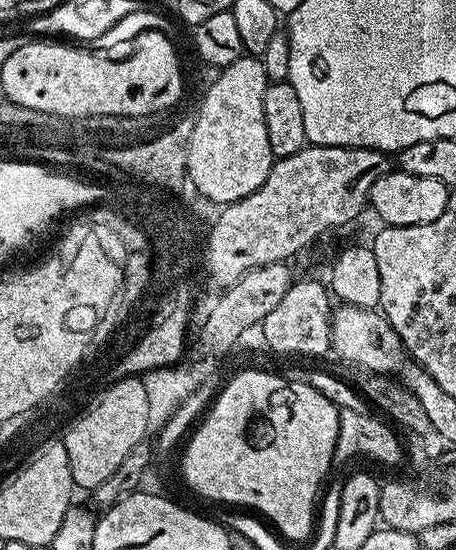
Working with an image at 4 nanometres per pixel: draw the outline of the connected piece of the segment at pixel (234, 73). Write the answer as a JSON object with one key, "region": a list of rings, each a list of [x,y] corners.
{"region":[[[245,54],[232,64],[223,67],[218,78],[207,90],[198,110],[196,120],[189,129],[187,152],[187,179],[193,182],[203,199],[226,205],[244,199],[260,187],[272,171],[276,157],[268,142],[268,132],[263,114],[263,96],[270,85],[265,66],[259,57]]]}

